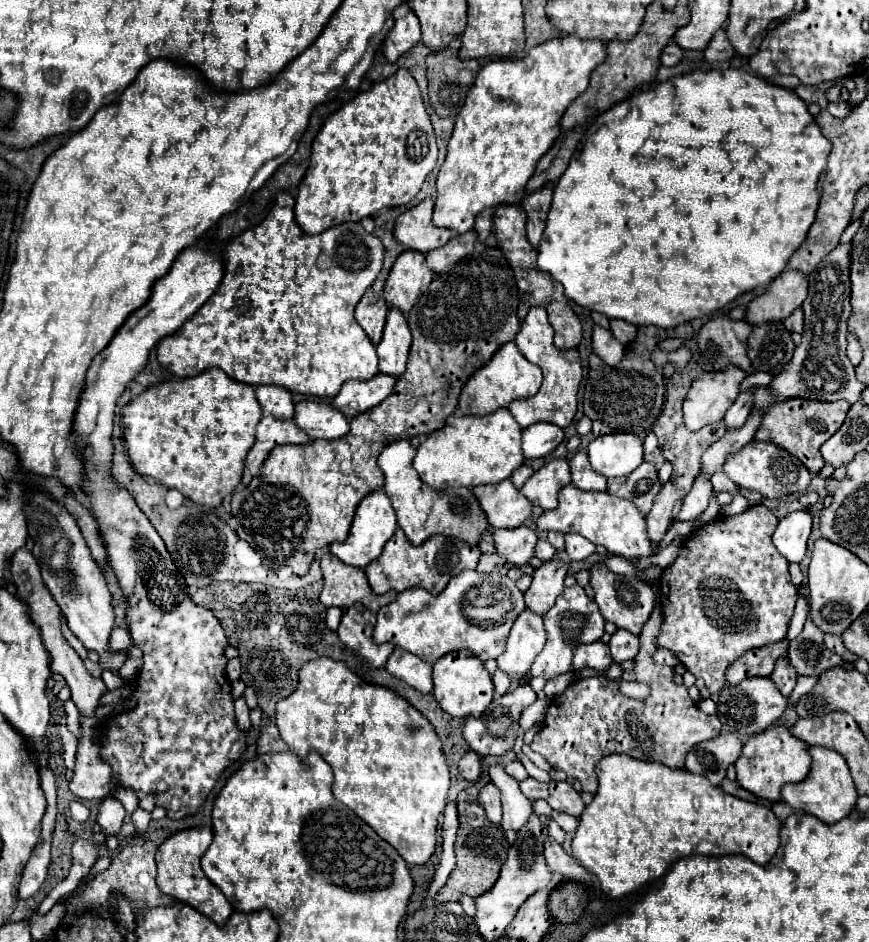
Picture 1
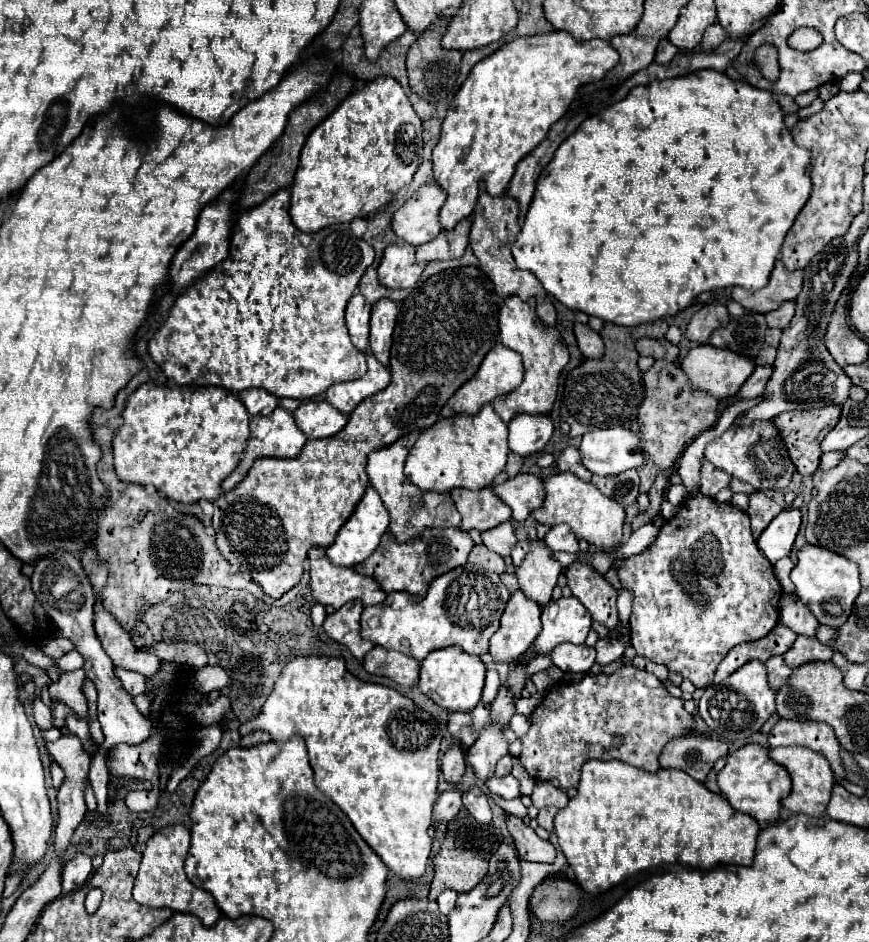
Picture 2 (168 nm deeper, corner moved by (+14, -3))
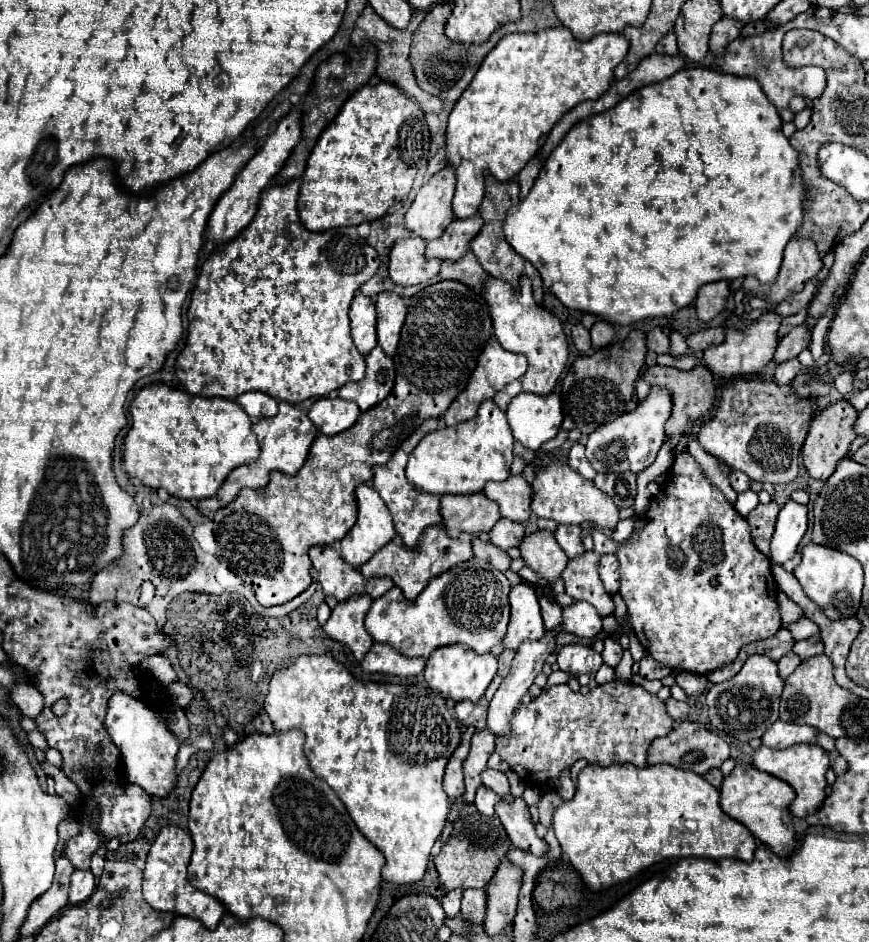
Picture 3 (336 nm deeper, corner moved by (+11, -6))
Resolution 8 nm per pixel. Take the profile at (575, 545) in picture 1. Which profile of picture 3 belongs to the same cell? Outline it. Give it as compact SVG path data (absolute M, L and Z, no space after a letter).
M559 524L559 528L555 530L557 542L559 542L559 546L563 548L563 552L569 558L575 558L575 556L585 552L583 540L581 540L581 532L583 532L583 528L581 526L573 526L573 524L567 524L567 526Z

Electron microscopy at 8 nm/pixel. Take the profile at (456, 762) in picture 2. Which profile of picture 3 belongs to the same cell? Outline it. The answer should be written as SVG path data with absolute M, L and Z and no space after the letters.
M467 728L463 732L463 740L461 744L457 746L457 750L453 752L449 764L447 764L447 770L445 770L445 780L443 780L443 786L445 786L445 792L449 798L457 798L457 796L463 796L465 792L465 786L463 786L463 770L461 770L461 764L463 760L467 758L467 752L469 752L469 740L471 736L475 734L473 728Z

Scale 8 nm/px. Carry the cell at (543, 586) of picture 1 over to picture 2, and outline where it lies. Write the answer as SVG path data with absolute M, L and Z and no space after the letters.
M532 541L530 553L522 565L516 567L516 577L522 593L526 593L530 601L544 607L552 599L552 589L558 581L560 571L562 565L554 559L552 551L538 545L538 541Z

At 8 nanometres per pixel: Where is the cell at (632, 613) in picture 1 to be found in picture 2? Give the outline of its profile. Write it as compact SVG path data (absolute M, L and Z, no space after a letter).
M574 561L566 569L566 577L572 595L582 601L592 621L598 621L608 629L616 629L620 625L616 609L618 593L600 573L596 573L588 563Z

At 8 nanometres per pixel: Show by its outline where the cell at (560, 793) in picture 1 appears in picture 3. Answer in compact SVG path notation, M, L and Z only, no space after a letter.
M569 770L561 772L561 776L559 776L559 788L557 790L559 790L559 794L561 794L563 800L569 800L575 794L575 784L573 784L573 780L569 776Z

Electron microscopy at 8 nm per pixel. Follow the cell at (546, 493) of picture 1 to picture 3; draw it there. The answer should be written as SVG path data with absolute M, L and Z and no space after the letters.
M509 476L503 482L489 482L483 488L483 494L499 504L503 518L525 522L531 514L531 484L523 476Z

